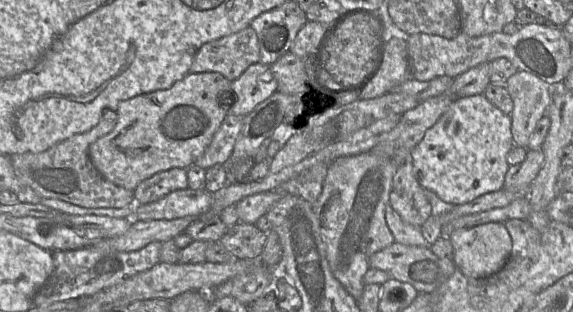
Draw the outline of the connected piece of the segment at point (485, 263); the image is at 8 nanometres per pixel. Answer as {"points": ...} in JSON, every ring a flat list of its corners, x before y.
{"points":[[490,222,470,228,455,229,449,239,453,247,453,261,456,268,466,276,484,278,498,272,512,250,512,240,505,224]]}

